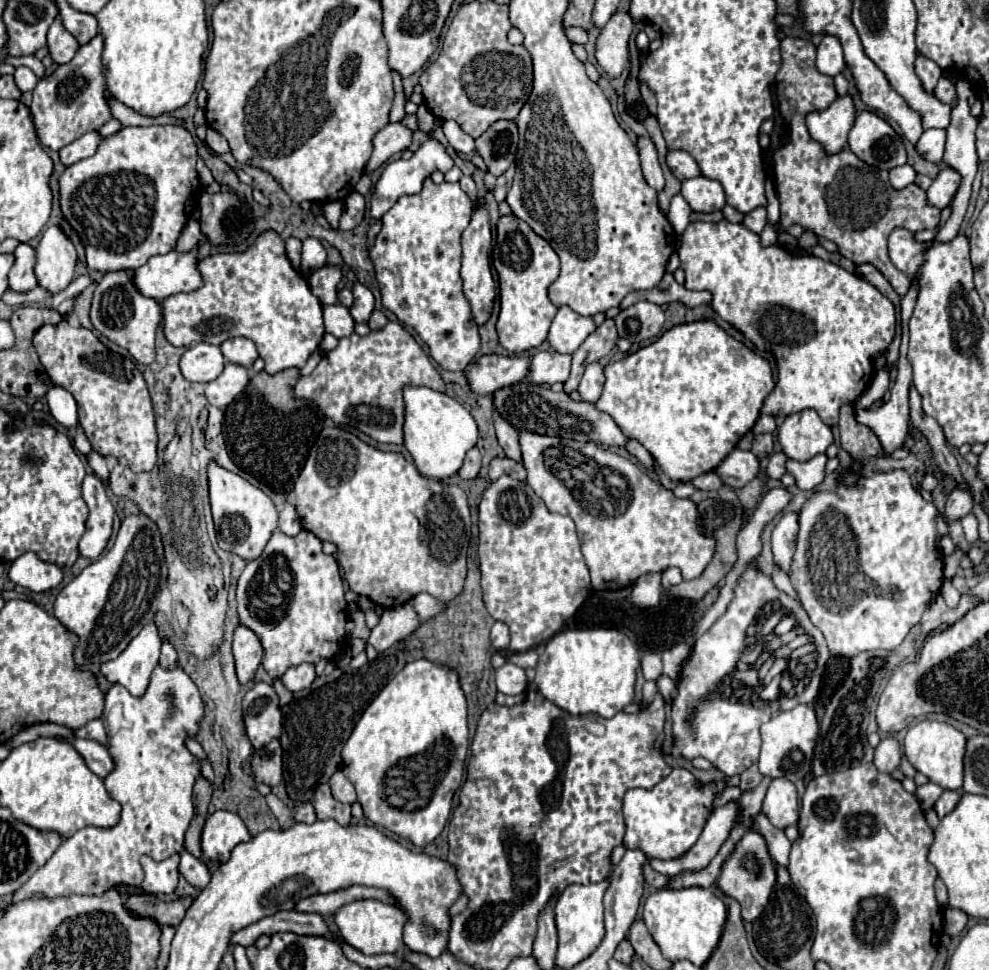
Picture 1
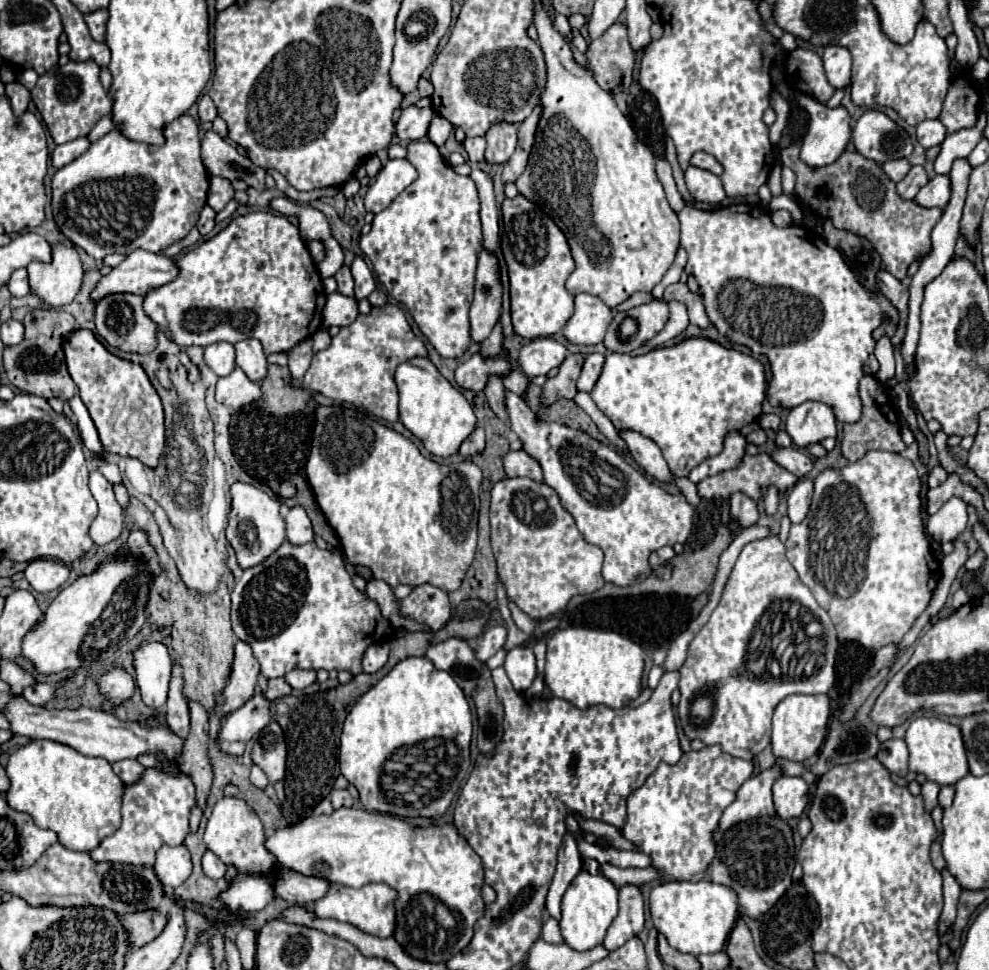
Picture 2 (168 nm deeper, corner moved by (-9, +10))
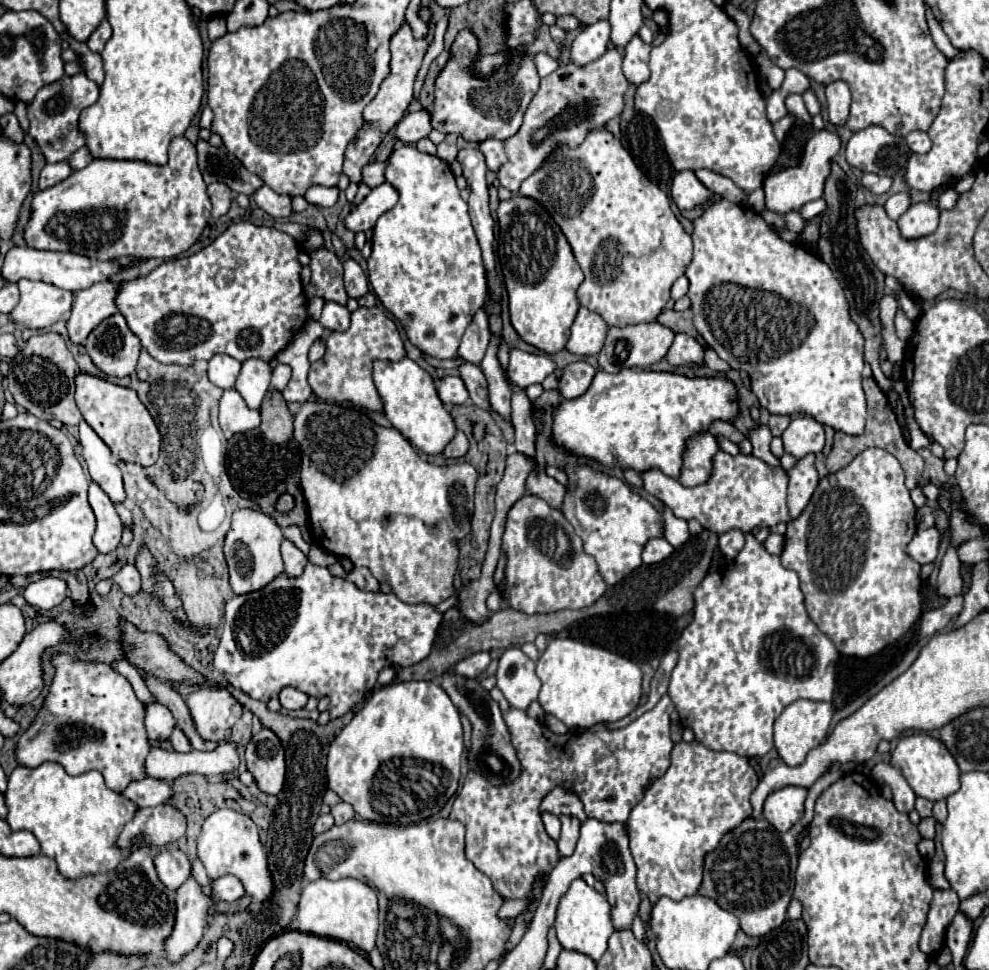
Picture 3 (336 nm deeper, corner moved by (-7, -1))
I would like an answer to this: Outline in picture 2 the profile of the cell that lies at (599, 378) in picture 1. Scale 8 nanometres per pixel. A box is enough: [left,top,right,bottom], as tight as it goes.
[578,354,604,392]

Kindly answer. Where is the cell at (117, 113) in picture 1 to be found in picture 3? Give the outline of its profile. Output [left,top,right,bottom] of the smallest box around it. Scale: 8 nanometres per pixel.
[60,33,104,85]

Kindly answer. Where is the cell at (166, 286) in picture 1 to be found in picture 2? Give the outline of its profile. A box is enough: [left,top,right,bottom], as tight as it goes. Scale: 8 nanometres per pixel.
[90,250,174,302]

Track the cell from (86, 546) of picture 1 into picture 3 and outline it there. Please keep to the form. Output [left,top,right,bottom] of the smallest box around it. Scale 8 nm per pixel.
[88,483,122,553]

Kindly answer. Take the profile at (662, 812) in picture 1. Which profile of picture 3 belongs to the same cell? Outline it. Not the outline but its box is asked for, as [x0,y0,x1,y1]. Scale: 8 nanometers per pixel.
[626,741,758,903]

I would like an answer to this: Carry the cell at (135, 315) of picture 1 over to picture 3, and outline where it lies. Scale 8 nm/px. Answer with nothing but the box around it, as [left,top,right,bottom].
[86,313,140,377]

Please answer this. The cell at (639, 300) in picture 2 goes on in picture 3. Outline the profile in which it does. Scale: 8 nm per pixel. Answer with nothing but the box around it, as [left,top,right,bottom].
[656,309,704,345]

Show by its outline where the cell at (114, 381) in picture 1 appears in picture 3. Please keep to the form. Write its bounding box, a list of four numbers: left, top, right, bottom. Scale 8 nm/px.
[76,373,162,467]

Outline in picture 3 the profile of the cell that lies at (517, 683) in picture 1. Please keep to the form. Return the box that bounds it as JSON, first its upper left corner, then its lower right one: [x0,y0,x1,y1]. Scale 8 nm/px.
[496,647,540,709]

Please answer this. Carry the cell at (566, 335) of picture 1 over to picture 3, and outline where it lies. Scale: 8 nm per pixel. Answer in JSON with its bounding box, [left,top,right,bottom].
[566,307,608,357]

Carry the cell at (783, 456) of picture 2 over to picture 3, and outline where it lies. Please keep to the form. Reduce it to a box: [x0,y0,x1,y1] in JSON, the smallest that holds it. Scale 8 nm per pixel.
[750,425,780,467]

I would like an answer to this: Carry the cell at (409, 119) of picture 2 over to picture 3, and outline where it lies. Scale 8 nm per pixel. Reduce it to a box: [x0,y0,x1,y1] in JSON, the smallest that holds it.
[396,111,432,143]

